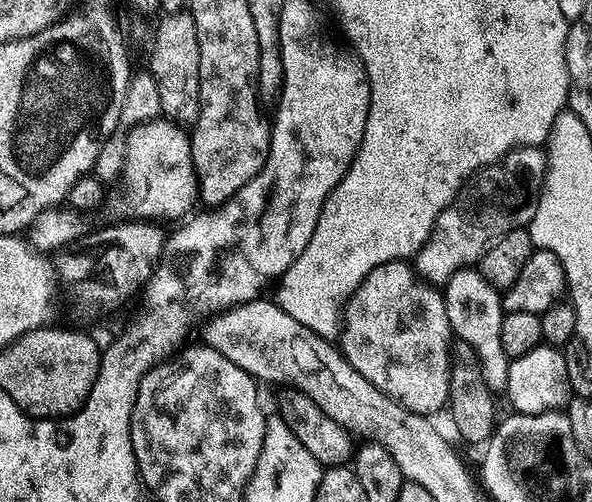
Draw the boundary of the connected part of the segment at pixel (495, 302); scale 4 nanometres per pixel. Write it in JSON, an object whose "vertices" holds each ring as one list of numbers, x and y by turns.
{"vertices":[[466,269,456,271,443,285,447,321,454,336,460,342,471,345,481,361,483,377,494,393,505,391,507,373,511,360,503,353,503,344,499,338,499,329,503,325,503,308,498,288,492,287,481,275,480,270]]}

